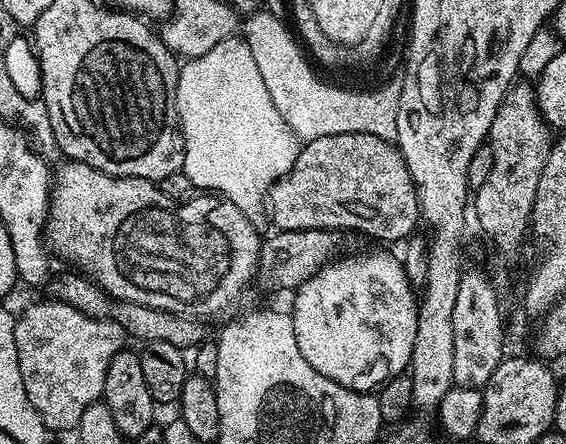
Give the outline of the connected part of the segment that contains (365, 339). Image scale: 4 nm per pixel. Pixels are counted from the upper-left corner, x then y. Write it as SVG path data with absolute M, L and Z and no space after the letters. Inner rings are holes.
M364 252L361 256L344 256L327 264L324 268L319 268L311 278L300 288L295 289L296 309L291 309L290 315L294 320L294 332L298 338L298 350L304 352L304 357L312 362L315 368L320 369L320 373L326 378L330 378L339 384L345 384L350 390L355 392L371 393L379 389L380 385L385 384L390 378L401 375L412 362L412 351L414 350L414 334L418 326L418 296L414 291L414 285L408 281L408 275L404 273L403 263L392 264L392 256L388 252Z

